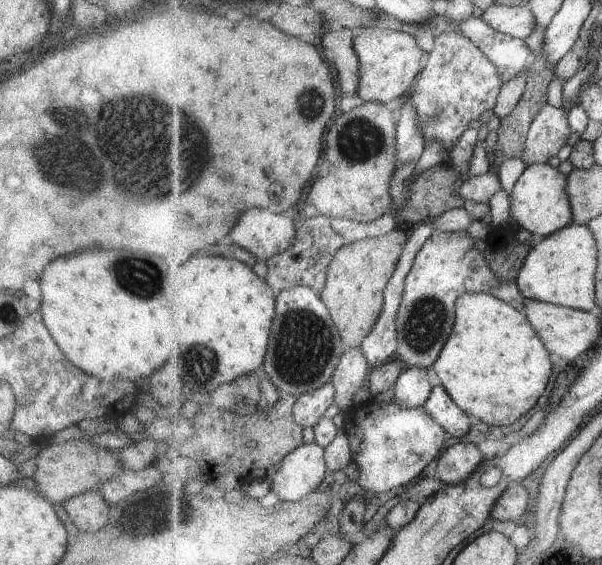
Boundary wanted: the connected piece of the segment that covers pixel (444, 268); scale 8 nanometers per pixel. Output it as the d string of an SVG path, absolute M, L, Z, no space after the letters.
M435 230L434 234L423 244L422 250L415 258L415 265L407 276L403 303L399 310L397 326L399 335L397 336L396 357L402 359L408 367L430 368L439 359L444 345L448 342L452 329L455 327L457 315L457 301L460 296L466 293L485 292L514 305L520 312L525 314L525 296L521 293L516 281L508 282L498 278L498 275L491 269L487 257L483 251L476 248L472 236L468 236L466 231L456 233L443 233Z

